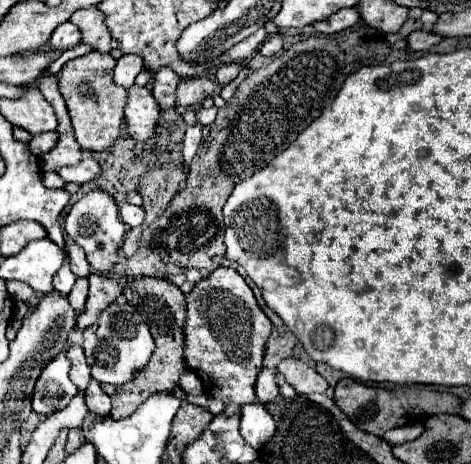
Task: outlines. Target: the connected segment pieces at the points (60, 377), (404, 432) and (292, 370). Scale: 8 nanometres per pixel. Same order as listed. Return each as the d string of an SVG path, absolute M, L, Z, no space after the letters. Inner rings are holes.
M65 353L57 355L41 373L41 377L35 383L33 393L33 411L41 415L51 415L59 409L63 409L73 395L77 393L77 387L69 379L69 367Z
M413 423L413 425L405 425L405 427L397 427L397 429L391 429L383 435L383 439L389 443L389 445L399 445L399 443L407 443L407 441L413 441L421 435L423 431L423 425L419 423Z
M283 359L277 367L279 373L285 375L287 383L303 395L311 395L311 393L325 393L327 391L327 381L307 363L299 361L299 359Z

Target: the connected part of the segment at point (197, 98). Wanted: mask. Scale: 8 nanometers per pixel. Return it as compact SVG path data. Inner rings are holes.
M209 77L185 79L177 87L177 105L181 105L181 107L197 105L213 93L213 87L215 87L215 83Z

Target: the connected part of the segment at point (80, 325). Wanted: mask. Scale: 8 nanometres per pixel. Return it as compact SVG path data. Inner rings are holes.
M93 273L89 277L87 305L85 305L85 311L77 317L75 329L85 331L87 327L91 327L97 321L95 317L101 311L105 311L105 307L109 307L109 303L113 303L119 295L123 295L127 285L129 285L129 279L109 279L109 277Z

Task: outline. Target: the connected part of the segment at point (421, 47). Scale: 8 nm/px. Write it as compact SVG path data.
M415 31L415 33L411 33L409 37L407 37L407 43L409 43L409 47L413 49L413 51L427 51L427 49L431 49L433 45L437 45L439 41L441 41L443 37L441 35L437 35L437 33L427 33L427 31Z

